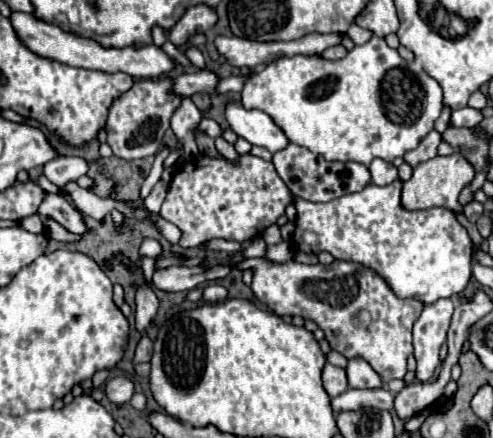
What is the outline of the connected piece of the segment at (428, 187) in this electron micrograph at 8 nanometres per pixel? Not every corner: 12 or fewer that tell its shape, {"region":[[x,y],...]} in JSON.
{"region":[[459,155],[429,159],[403,181],[401,207],[463,211],[475,177]]}

